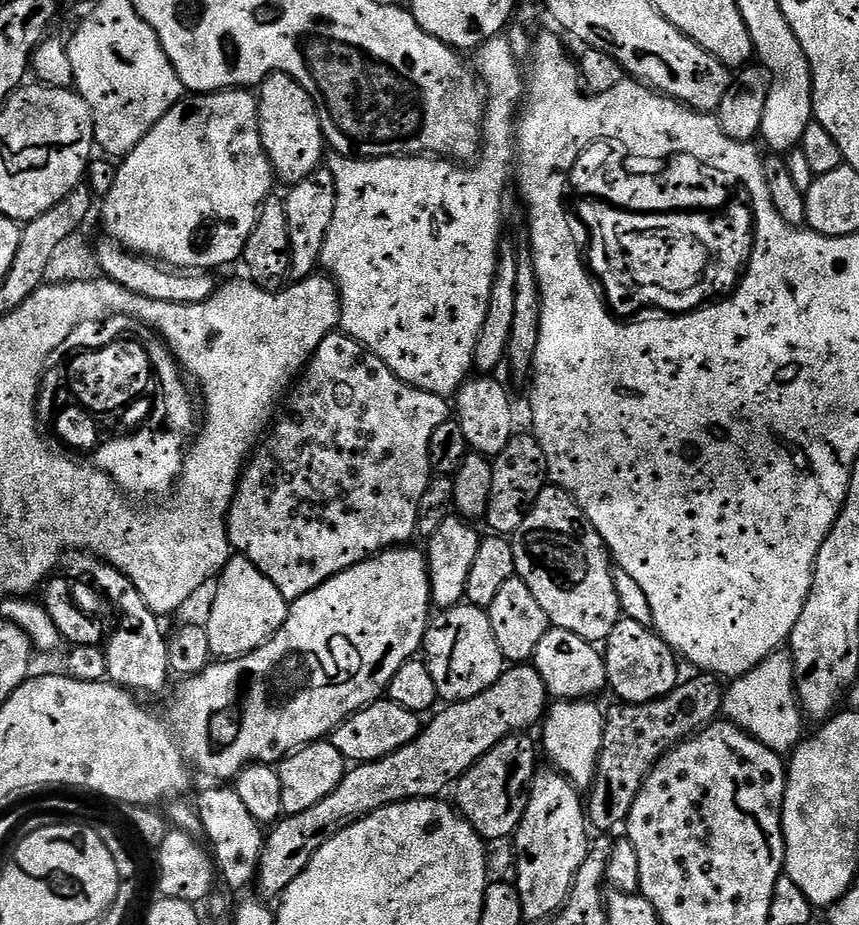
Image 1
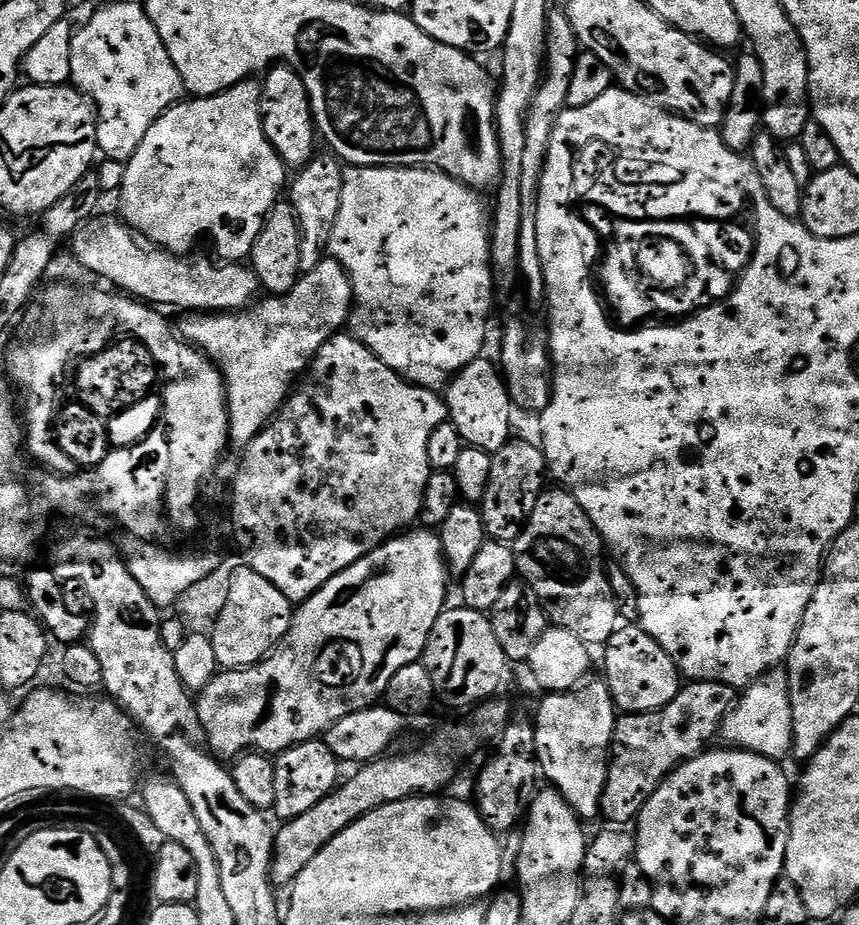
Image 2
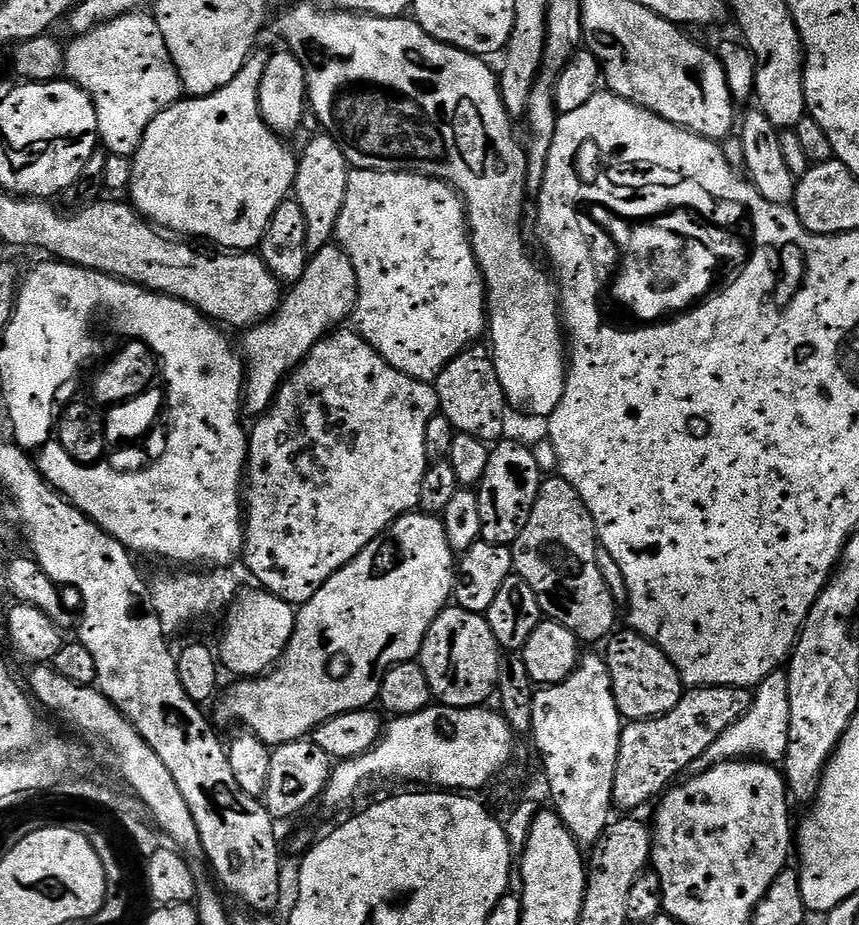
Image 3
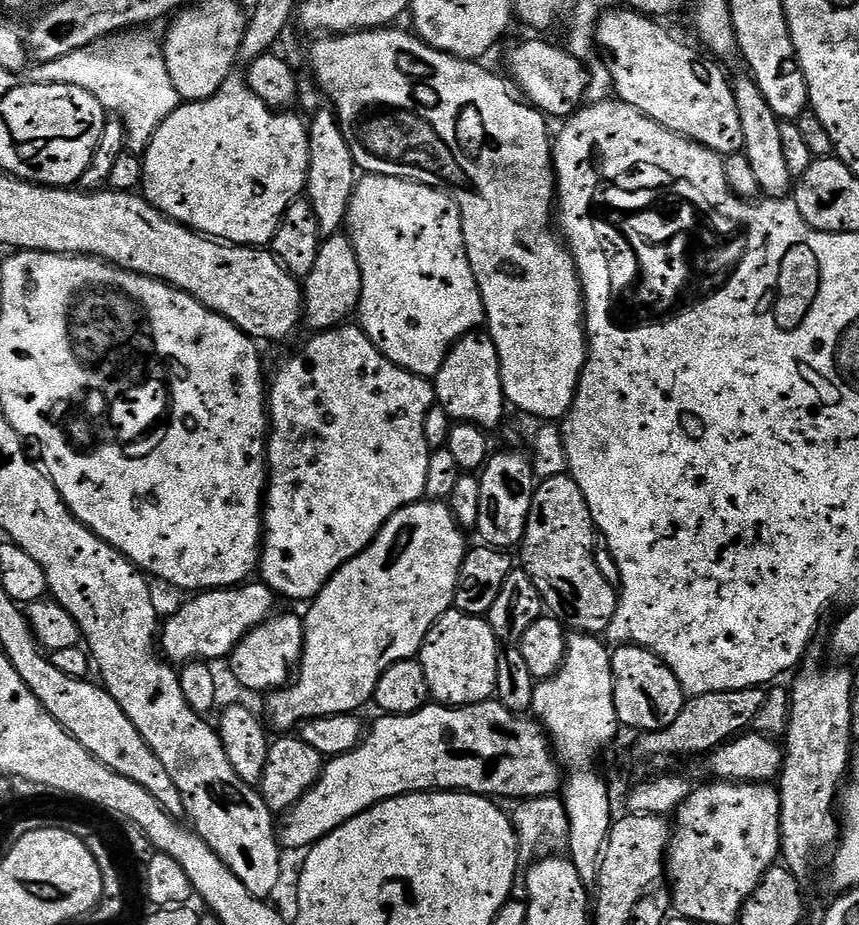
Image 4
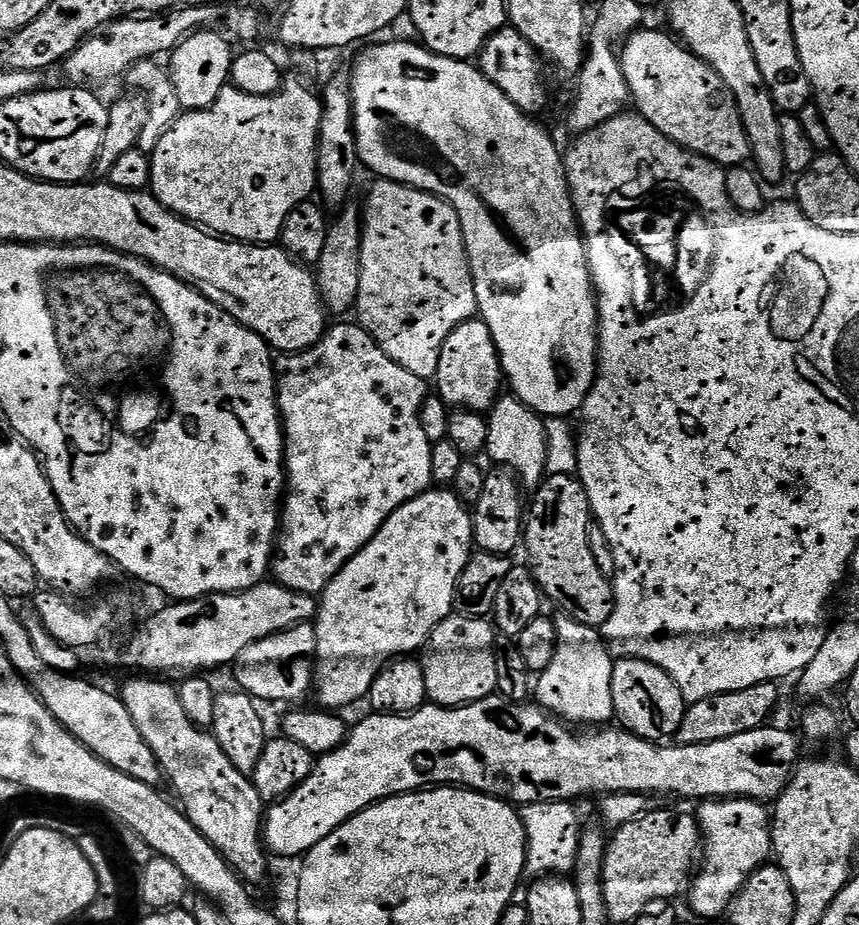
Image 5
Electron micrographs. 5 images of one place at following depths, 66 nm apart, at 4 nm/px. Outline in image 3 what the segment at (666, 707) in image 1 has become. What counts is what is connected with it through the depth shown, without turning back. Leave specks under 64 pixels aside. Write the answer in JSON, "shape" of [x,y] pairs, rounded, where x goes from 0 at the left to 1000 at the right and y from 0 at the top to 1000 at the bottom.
{"shape":[[[807,744],[797,747],[780,772],[728,782],[722,788],[714,870],[726,880],[739,879],[736,877],[749,869],[758,870],[788,842],[790,835],[800,836],[806,825],[817,819],[856,778],[871,771],[875,755],[877,749],[868,744]]]}

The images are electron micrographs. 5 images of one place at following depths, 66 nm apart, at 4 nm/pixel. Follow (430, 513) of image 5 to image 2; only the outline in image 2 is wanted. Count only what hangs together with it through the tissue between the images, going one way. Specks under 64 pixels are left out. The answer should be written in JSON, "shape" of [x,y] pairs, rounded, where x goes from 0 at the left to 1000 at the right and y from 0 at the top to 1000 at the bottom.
{"shape":[[[471,573],[448,584],[434,597],[428,597],[417,608],[412,608],[403,616],[398,616],[389,625],[384,625],[384,629],[376,631],[360,649],[353,650],[343,658],[338,681],[326,691],[326,695],[317,704],[315,709],[308,709],[307,712],[290,722],[257,725],[232,748],[226,757],[228,771],[233,777],[236,795],[240,797],[241,808],[248,817],[275,819],[288,814],[290,810],[304,815],[325,815],[335,809],[341,809],[343,804],[376,797],[382,787],[389,785],[389,781],[403,776],[403,772],[412,772],[423,765],[434,764],[446,754],[449,742],[454,742],[454,733],[459,733],[459,729],[463,729],[463,724],[468,724],[468,720],[483,718],[492,710],[501,681],[505,681],[505,672],[510,672],[510,668],[517,663],[519,656],[517,648],[522,644],[524,619],[517,608],[517,596],[511,578],[503,573],[480,574],[484,573]]]}

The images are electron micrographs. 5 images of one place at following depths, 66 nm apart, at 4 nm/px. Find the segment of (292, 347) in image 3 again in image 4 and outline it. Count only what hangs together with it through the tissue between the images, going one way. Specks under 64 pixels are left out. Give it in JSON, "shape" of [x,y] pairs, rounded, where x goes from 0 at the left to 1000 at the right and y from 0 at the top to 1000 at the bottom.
{"shape":[[[392,253],[381,256],[374,263],[370,283],[366,292],[353,304],[354,346],[363,357],[381,357],[397,354],[405,341],[419,332],[421,318],[421,292],[417,288],[417,275],[404,254]]]}

